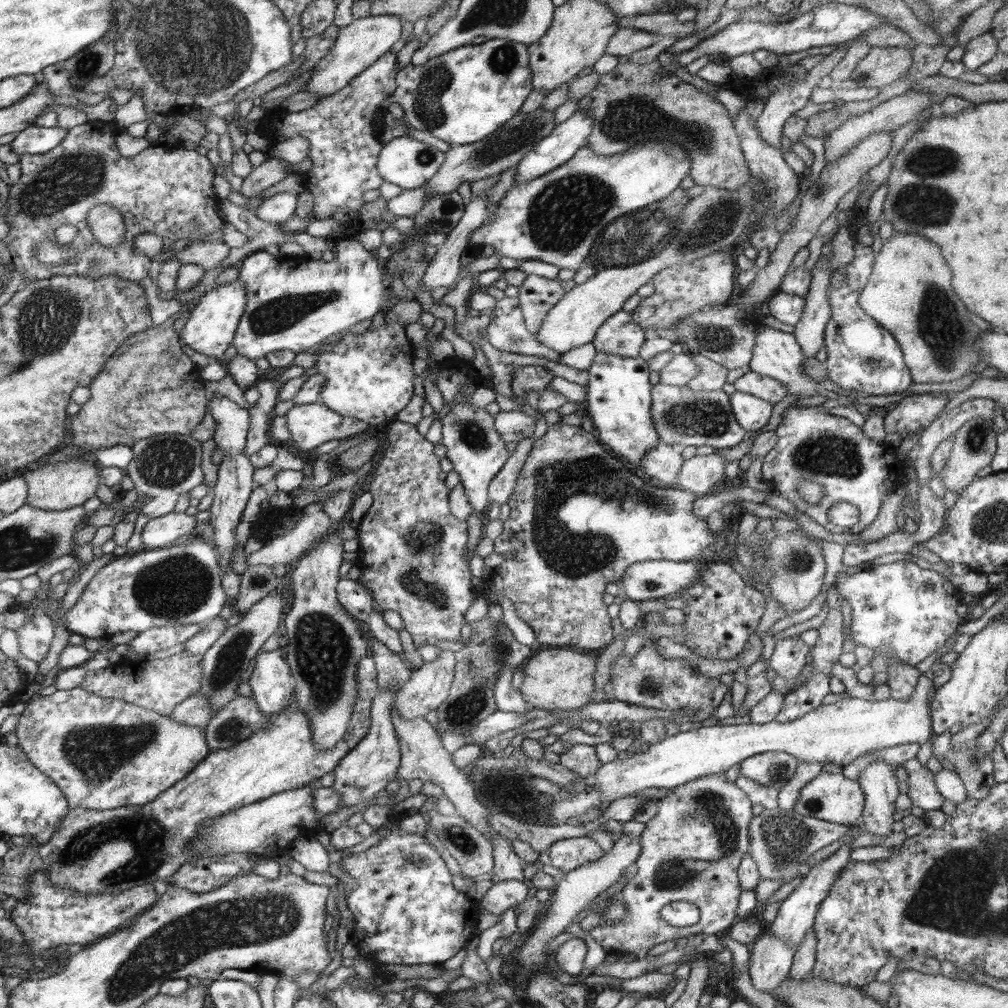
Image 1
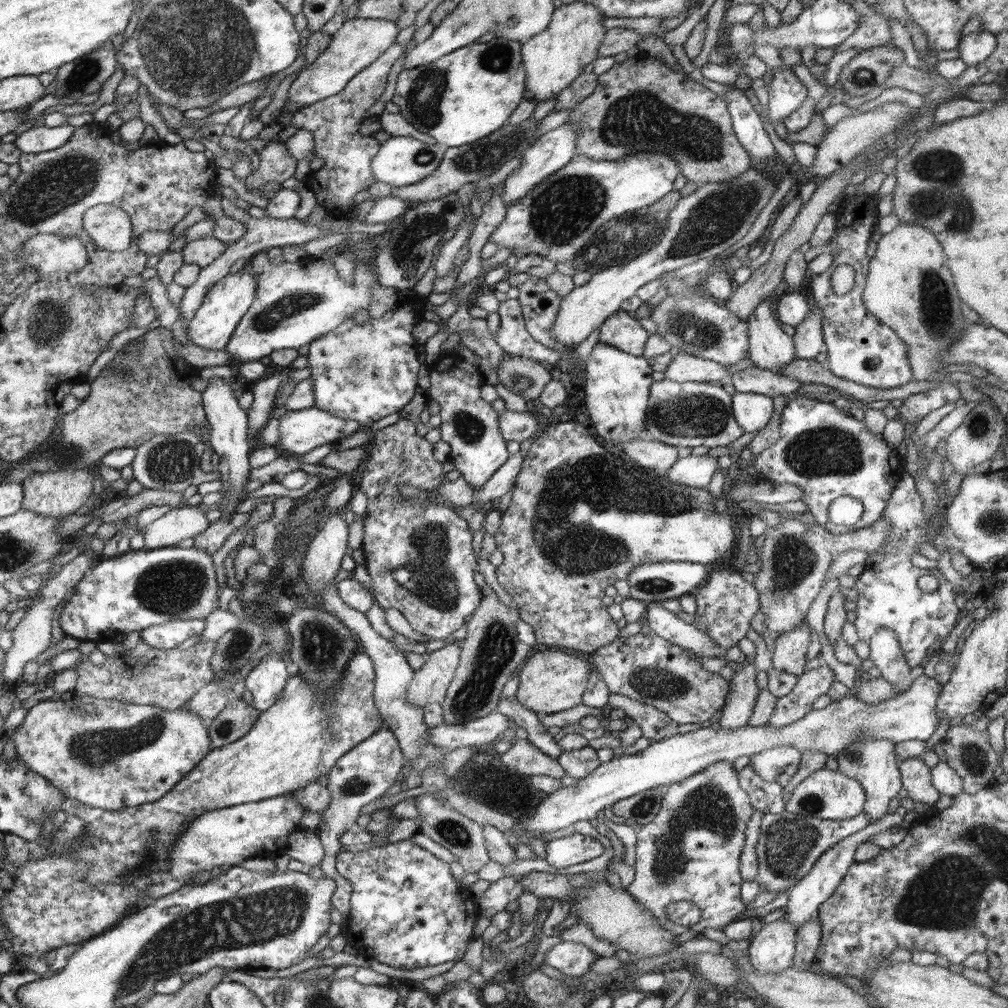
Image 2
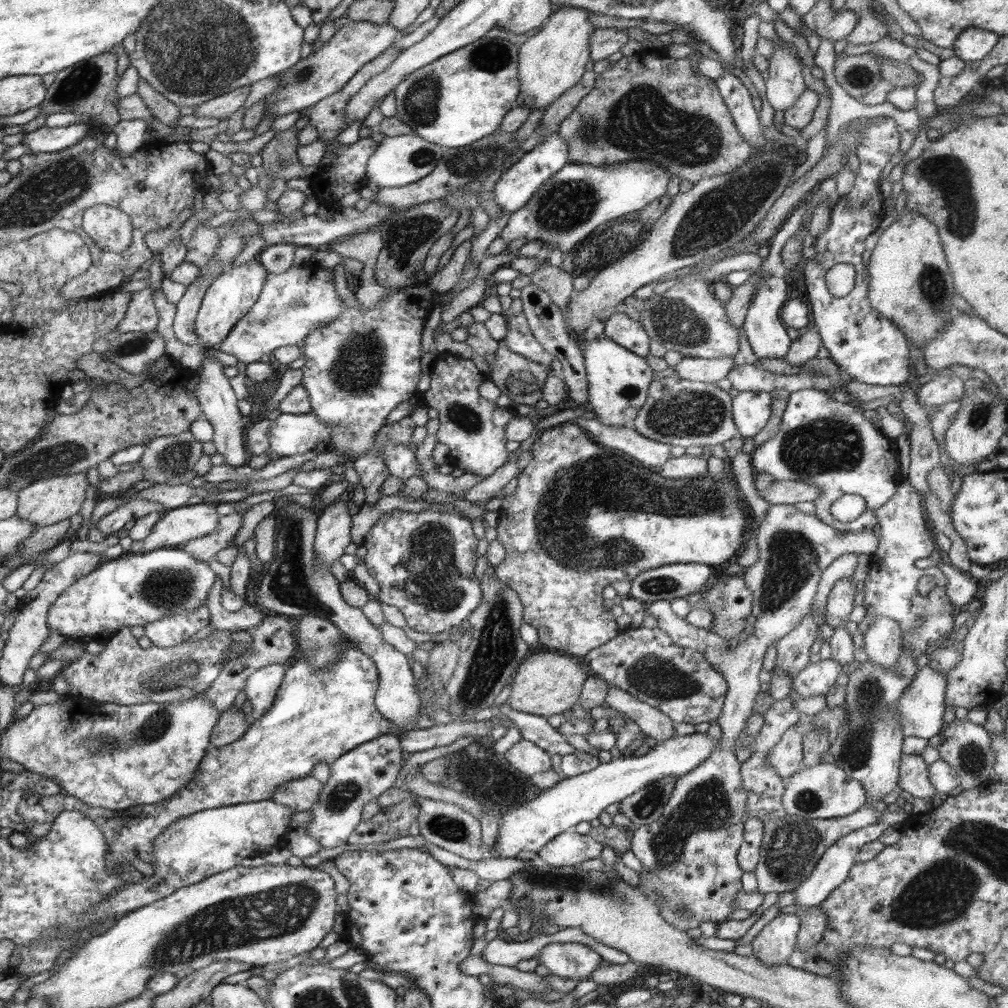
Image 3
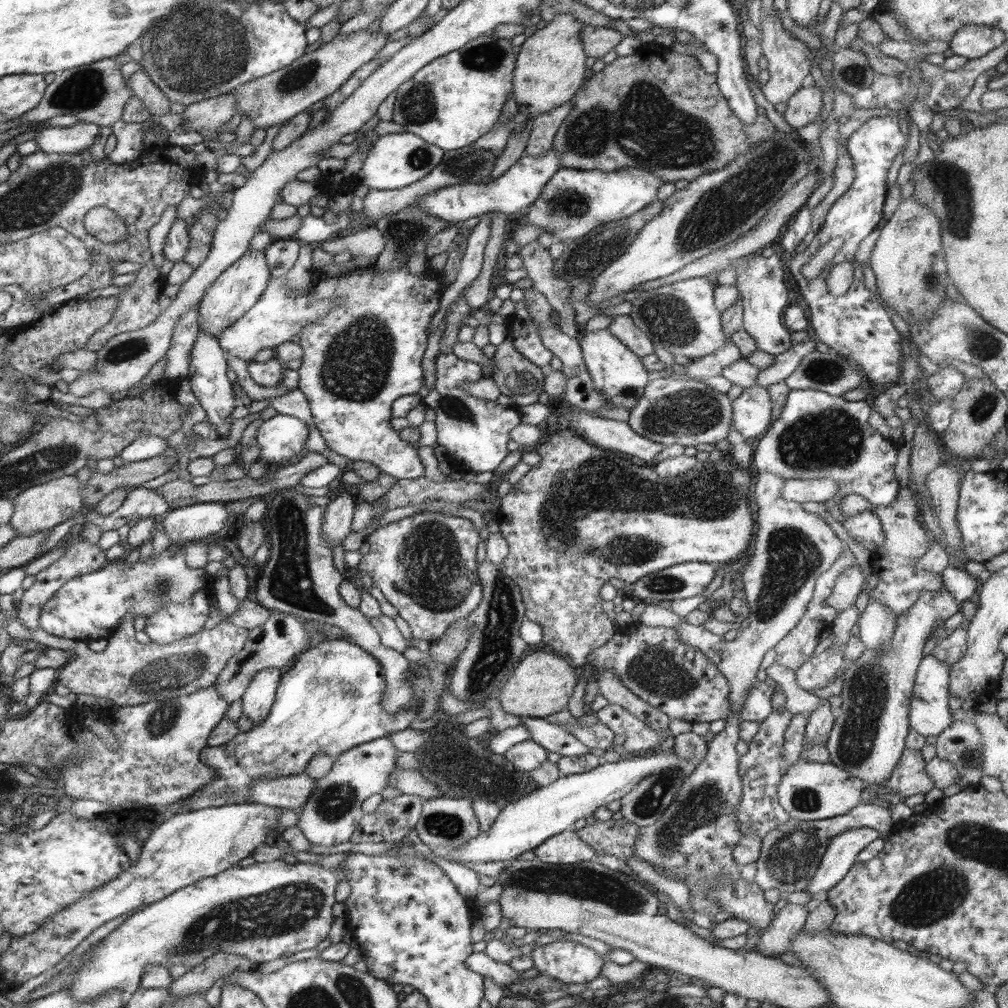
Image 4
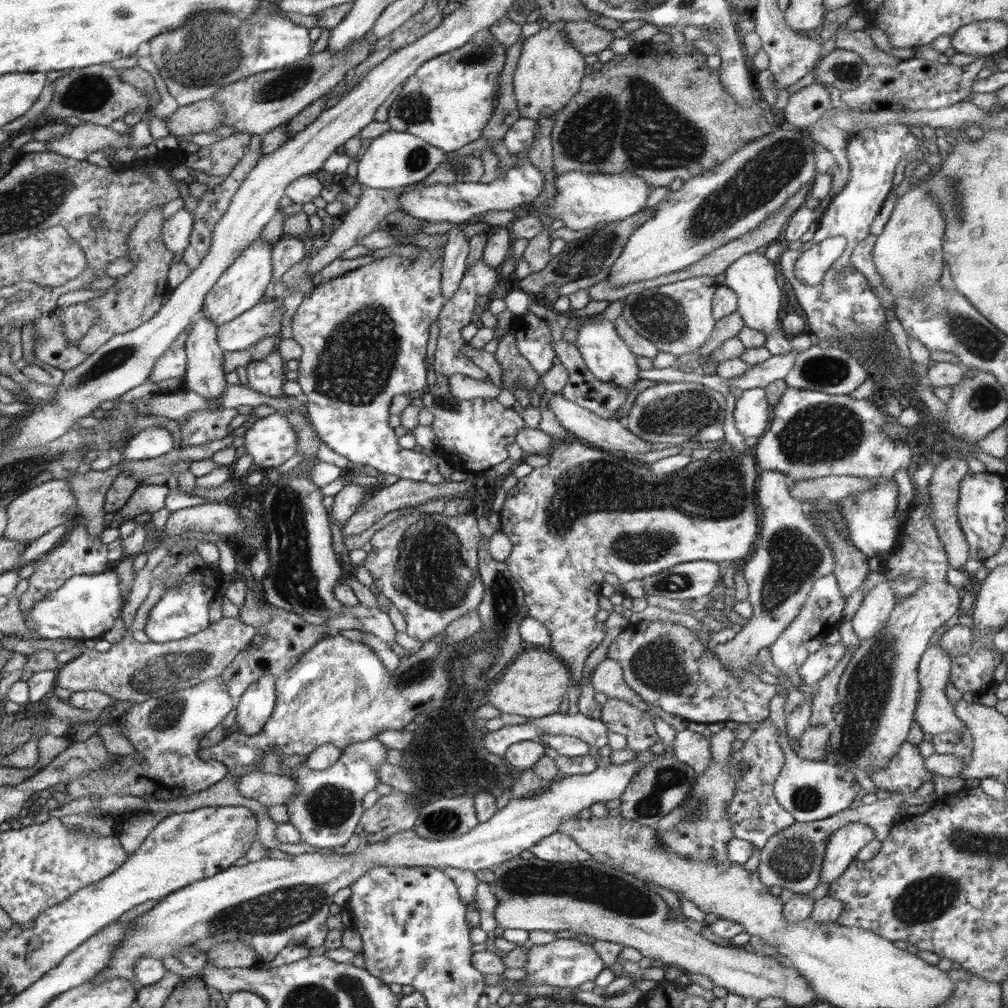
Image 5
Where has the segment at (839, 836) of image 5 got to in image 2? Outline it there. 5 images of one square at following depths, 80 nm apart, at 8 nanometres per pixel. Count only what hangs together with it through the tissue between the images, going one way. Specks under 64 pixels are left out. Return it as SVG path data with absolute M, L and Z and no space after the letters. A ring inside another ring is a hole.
M895 811L889 812L887 816L877 820L876 822L868 823L866 828L859 830L856 834L843 838L837 842L830 850L827 850L818 860L815 865L788 891L788 904L784 906L785 915L783 918L790 924L802 926L805 922L818 916L819 907L826 902L832 894L834 894L839 882L846 876L847 870L851 864L855 863L855 852L858 846L865 843L870 836L888 830L892 826L899 826L902 823L903 816Z

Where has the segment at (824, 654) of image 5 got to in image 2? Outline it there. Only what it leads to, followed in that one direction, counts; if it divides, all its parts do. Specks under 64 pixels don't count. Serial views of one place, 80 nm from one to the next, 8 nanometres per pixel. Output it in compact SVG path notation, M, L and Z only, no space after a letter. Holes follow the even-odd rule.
M820 665L814 670L806 670L798 676L798 683L792 692L778 698L767 726L775 729L782 728L806 716L813 709L812 703L828 695L835 681L834 671L828 666ZM750 764L737 775L740 786L749 794L750 804L754 810L770 814L780 814L785 811L783 784L766 782L758 773L752 771Z

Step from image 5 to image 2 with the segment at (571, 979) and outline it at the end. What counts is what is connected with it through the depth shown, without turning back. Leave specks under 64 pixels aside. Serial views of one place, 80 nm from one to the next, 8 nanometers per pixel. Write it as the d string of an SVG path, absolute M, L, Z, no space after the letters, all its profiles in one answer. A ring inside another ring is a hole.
M561 941L545 957L545 964L572 978L586 975L590 971L590 965L598 958L589 947L574 941Z

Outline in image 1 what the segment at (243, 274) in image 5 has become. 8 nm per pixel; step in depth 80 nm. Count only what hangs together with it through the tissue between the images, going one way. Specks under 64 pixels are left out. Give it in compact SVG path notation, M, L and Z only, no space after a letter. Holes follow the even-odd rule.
M240 278L230 284L215 285L189 312L190 316L182 328L179 338L192 350L200 352L204 356L210 356L211 359L222 360L224 352L233 344L237 326L245 314L248 296L249 288L246 288L246 283L242 283Z

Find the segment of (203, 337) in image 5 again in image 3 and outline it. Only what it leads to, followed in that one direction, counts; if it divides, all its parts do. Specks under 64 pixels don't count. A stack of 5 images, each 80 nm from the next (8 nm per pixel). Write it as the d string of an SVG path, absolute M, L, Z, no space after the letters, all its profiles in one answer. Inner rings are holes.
M206 359L202 363L202 366L195 370L195 375L199 376L200 381L196 387L196 391L193 393L197 395L199 402L202 403L205 409L204 419L214 427L214 435L211 441L216 446L216 452L223 454L225 464L244 466L250 460L249 452L245 447L244 435L244 426L248 427L249 425L246 424L248 419L240 414L241 410L237 405L238 398L236 398L236 394L232 388L232 381L223 373L223 368L224 366L216 361L216 359Z

